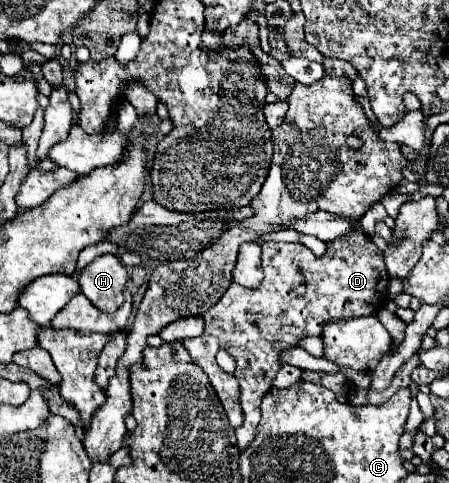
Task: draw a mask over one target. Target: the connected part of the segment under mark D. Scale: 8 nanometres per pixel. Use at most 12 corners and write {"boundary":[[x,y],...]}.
{"boundary":[[364,233],[262,243],[258,289],[232,283],[204,333],[236,361],[254,439],[280,355],[330,319],[378,313],[390,281]]}

